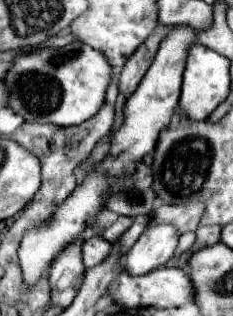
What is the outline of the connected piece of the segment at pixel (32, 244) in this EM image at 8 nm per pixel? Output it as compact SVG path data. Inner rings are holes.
M189 24L189 26L175 26L167 34L167 38L161 42L161 48L159 48L155 60L149 66L145 78L141 80L139 88L125 102L125 108L123 108L125 122L113 134L111 150L109 150L107 158L103 162L99 162L95 166L95 170L83 180L83 184L79 184L73 190L71 198L67 198L67 202L63 202L63 206L59 206L59 210L55 210L55 218L47 226L29 230L23 236L21 246L19 246L19 262L21 262L23 278L25 278L27 286L33 286L41 278L43 270L47 270L51 266L51 262L55 260L55 254L59 254L59 250L63 250L63 246L67 246L67 242L75 240L87 228L91 228L93 218L103 208L103 198L107 196L107 190L111 190L111 182L115 182L115 178L131 174L131 170L135 170L135 164L141 162L145 154L153 152L159 132L169 126L169 122L177 110L179 92L181 92L181 74L185 68L187 52L195 44L195 38L199 32L203 32L203 30Z

